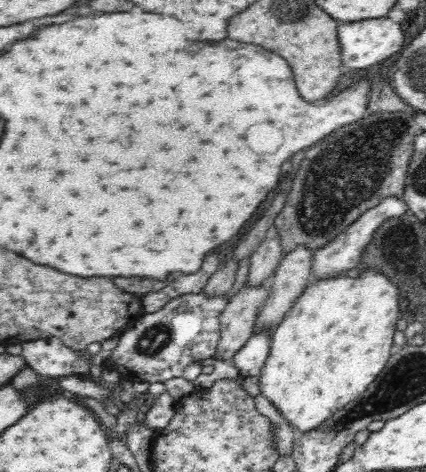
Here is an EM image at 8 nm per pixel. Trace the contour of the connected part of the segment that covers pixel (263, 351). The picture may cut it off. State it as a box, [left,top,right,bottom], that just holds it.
[230,334,269,378]

